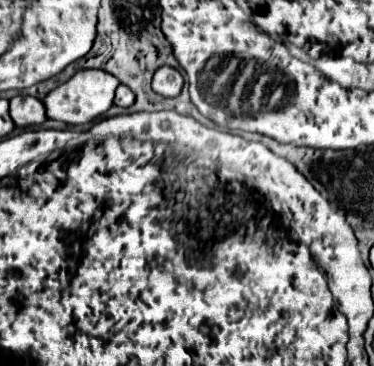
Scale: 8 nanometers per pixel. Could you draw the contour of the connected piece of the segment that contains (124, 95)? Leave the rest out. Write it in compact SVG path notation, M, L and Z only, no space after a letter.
M120 84L120 86L116 88L116 98L114 98L114 104L116 104L116 106L124 106L124 108L128 108L132 102L134 102L134 92L132 92L128 86Z

